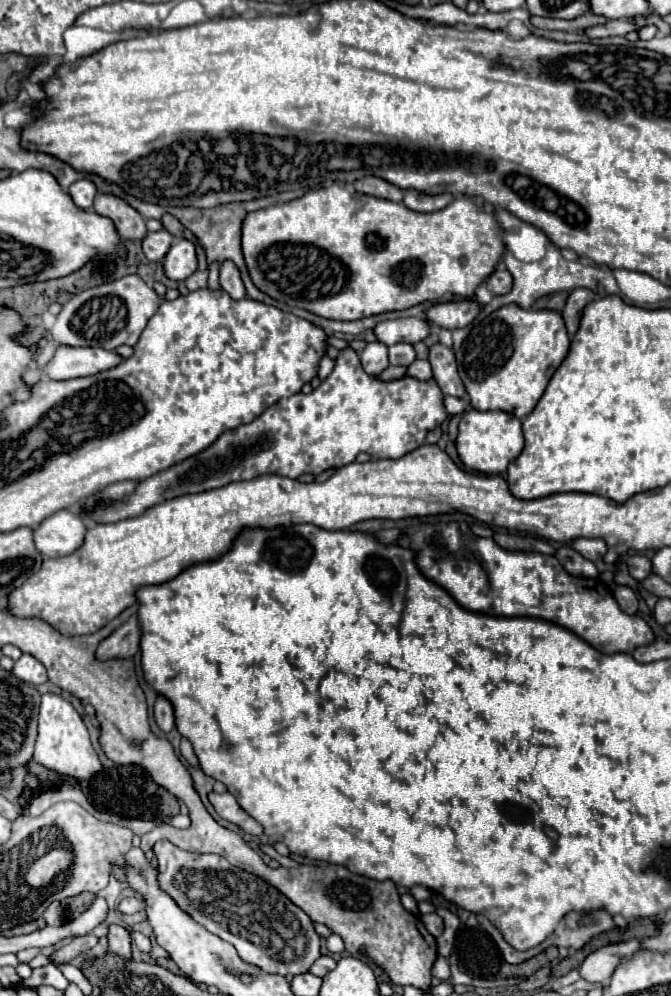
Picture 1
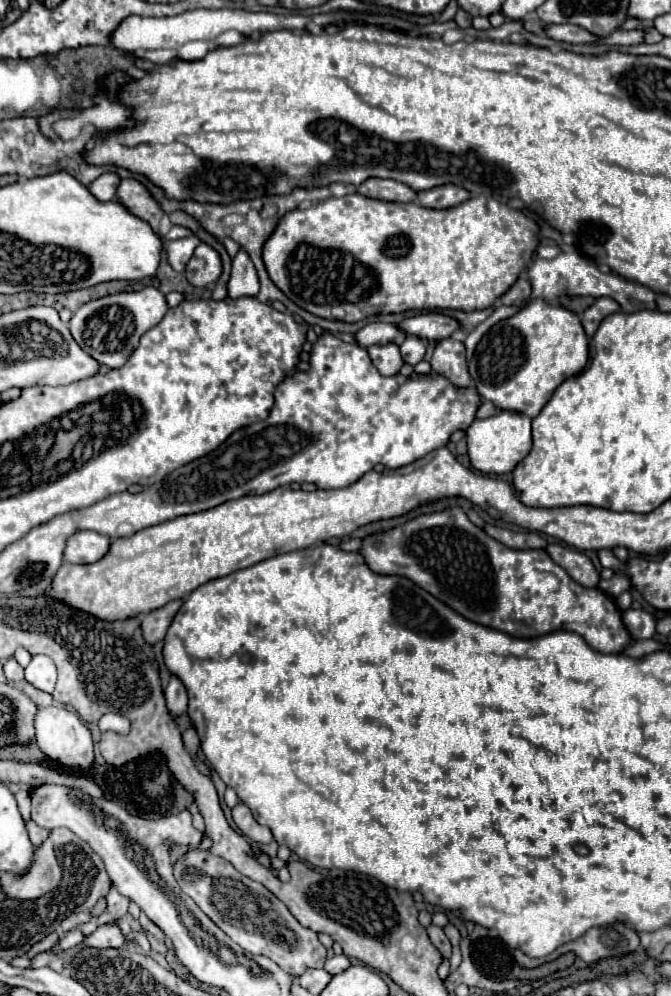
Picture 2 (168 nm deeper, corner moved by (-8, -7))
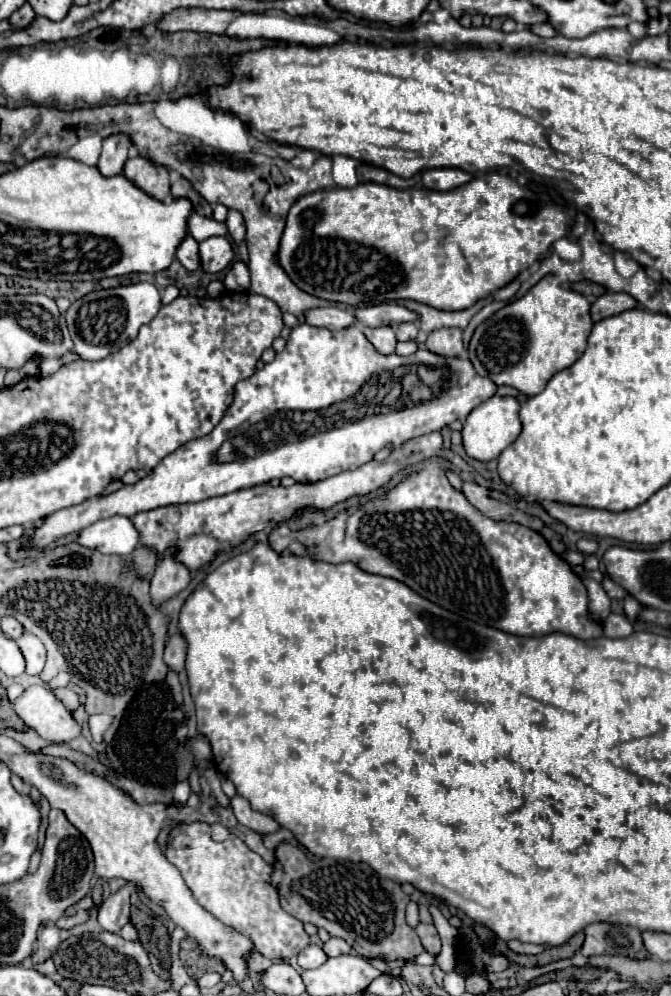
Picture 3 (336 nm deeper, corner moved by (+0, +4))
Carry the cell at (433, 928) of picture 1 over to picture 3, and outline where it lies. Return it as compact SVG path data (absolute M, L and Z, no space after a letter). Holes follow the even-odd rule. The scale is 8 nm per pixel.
M419 922L415 930L417 930L417 934L419 934L419 938L421 938L423 946L425 946L425 950L431 952L433 956L437 956L441 952L441 940L439 940L439 934L437 934L435 926Z

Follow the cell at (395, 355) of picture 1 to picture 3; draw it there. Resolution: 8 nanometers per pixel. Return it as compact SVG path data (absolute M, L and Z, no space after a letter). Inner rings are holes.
M405 322L405 324L399 324L395 328L395 334L397 334L397 340L399 342L409 342L409 340L415 340L417 338L417 332L419 332L419 326L415 322Z

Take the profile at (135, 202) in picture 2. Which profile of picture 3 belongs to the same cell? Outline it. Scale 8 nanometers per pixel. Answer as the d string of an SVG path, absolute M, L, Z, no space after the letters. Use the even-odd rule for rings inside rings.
M131 156L123 166L123 176L159 202L169 198L169 172L163 166L153 166L141 156Z

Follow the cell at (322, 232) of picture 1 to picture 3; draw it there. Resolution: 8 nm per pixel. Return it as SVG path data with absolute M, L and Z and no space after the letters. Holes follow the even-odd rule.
M497 172L449 192L397 190L365 182L353 188L329 188L301 196L287 214L277 262L297 288L323 300L349 306L367 300L417 300L435 308L461 310L503 288L521 270L537 262L555 240L567 236L571 222L549 192L531 192L521 188L515 178Z

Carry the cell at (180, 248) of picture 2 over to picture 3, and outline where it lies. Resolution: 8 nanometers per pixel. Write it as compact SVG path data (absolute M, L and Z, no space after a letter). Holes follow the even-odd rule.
M187 234L183 238L183 244L179 244L179 248L175 250L177 260L187 268L187 270L197 270L199 268L199 250L197 250L197 242Z

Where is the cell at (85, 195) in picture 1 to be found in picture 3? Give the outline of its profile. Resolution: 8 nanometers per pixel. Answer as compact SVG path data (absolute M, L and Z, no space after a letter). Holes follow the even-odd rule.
M115 134L103 140L103 150L97 162L97 168L103 176L117 176L123 172L123 164L129 156L131 142L123 134Z

